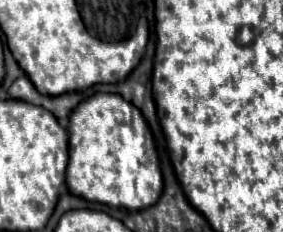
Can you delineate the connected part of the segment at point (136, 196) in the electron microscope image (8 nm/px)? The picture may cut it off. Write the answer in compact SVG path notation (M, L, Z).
M97 93L79 103L69 119L69 191L87 201L139 211L155 205L163 193L163 176L151 131L141 111L121 95Z

